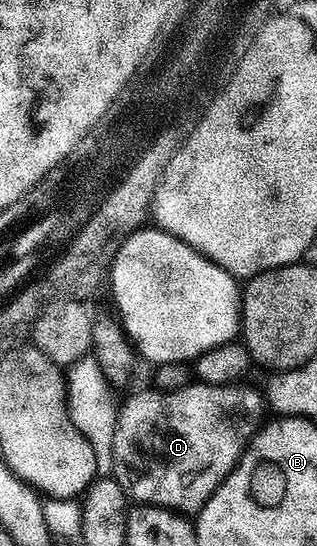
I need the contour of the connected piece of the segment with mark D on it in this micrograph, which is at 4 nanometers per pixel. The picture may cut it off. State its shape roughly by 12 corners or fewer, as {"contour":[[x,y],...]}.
{"contour":[[150,387],[116,414],[134,502],[196,514],[261,428],[257,389]]}

